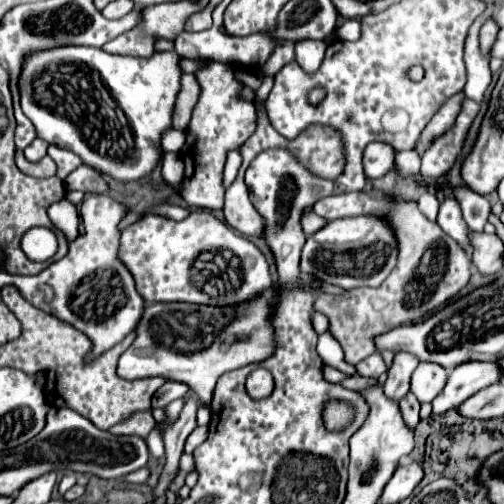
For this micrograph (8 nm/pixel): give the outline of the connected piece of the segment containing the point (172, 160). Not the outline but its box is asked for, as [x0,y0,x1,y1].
[162,152,184,184]

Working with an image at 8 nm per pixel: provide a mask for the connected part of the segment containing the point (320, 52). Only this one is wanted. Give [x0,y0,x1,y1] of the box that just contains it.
[296,40,326,74]

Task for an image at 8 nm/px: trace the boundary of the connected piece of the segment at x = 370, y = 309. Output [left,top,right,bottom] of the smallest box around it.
[316,190,470,366]

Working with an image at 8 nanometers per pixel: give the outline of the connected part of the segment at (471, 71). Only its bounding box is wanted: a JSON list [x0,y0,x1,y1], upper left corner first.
[464,6,498,104]

